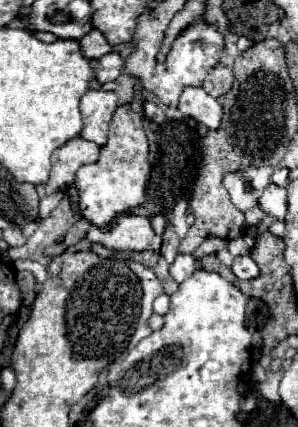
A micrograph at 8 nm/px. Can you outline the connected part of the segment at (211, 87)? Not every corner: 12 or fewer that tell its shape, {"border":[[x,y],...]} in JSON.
{"border":[[224,65],[212,67],[204,91],[220,97],[230,91],[234,73]]}

